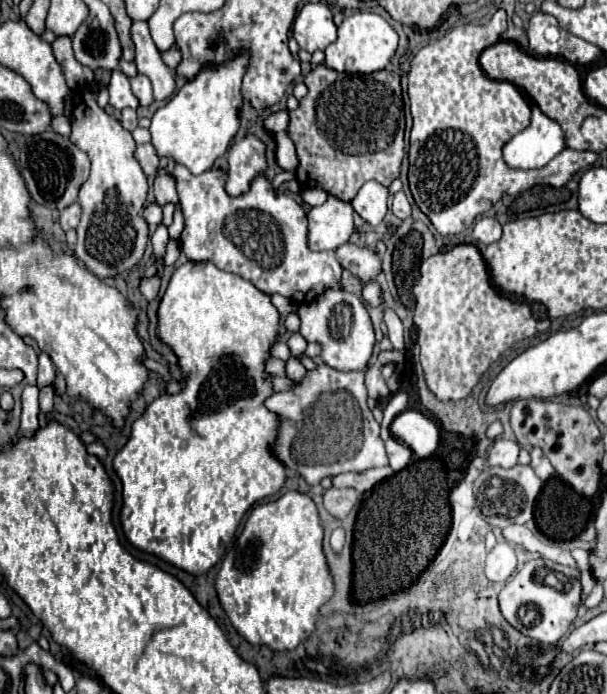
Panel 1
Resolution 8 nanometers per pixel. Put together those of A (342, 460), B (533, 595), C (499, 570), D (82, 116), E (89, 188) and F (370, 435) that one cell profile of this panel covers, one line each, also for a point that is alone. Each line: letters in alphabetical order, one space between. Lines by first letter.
A F
B
C
D E

